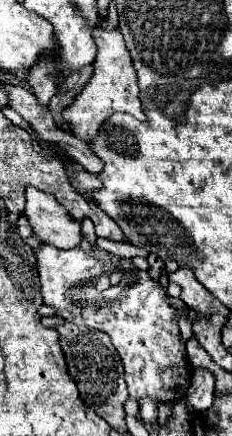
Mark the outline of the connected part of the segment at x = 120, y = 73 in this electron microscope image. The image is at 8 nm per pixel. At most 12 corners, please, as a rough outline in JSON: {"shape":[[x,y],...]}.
{"shape":[[94,28],[94,76],[64,120],[84,142],[114,112],[146,120],[118,30]]}

